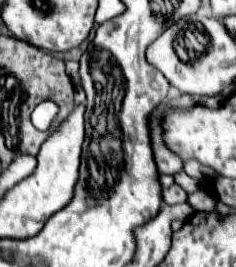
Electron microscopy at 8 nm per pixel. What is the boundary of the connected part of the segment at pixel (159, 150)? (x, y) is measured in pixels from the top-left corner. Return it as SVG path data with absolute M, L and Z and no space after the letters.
M153 118L151 144L153 144L153 158L155 158L155 164L157 164L157 170L159 170L161 174L177 174L177 172L183 168L183 162L181 162L173 152L169 152L169 148L165 146L161 134L163 134L161 122L157 124L155 118Z

